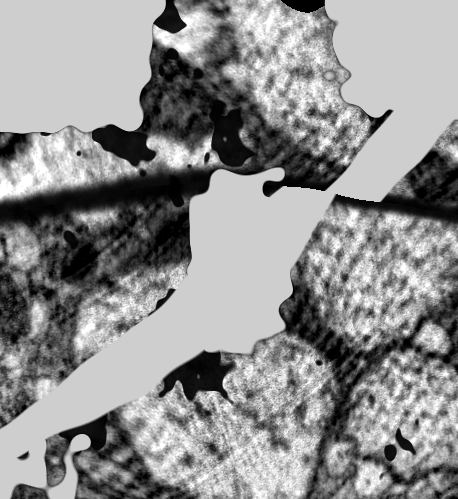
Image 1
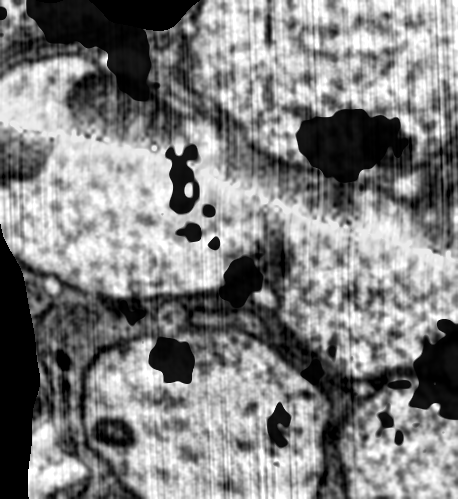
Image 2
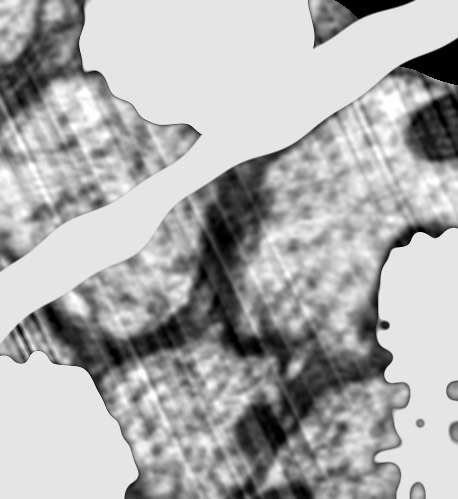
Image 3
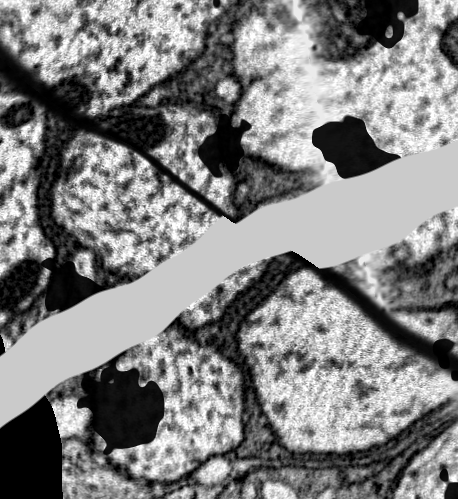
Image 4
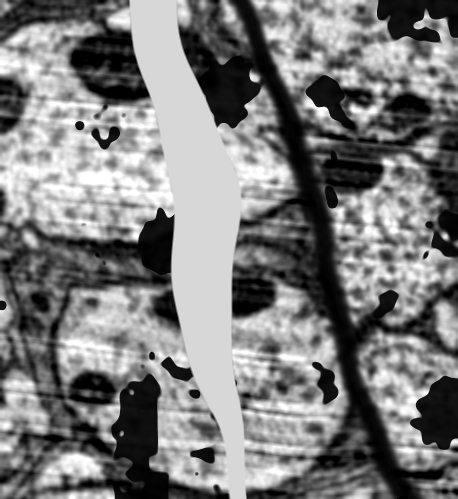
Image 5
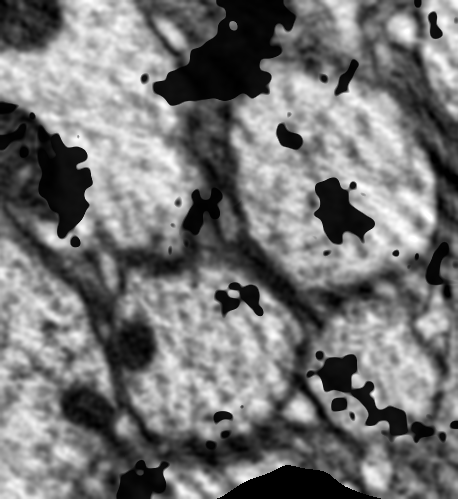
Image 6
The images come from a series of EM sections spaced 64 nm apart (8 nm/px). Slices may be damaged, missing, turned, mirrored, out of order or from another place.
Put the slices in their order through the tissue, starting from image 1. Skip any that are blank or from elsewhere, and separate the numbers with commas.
1, 3, 6, 2, 4, 5

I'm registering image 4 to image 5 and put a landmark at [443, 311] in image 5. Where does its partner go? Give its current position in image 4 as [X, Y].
[89, 260]

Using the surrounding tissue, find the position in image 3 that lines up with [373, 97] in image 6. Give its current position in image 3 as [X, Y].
[70, 82]

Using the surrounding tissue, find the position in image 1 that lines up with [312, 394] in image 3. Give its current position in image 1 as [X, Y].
[289, 154]

